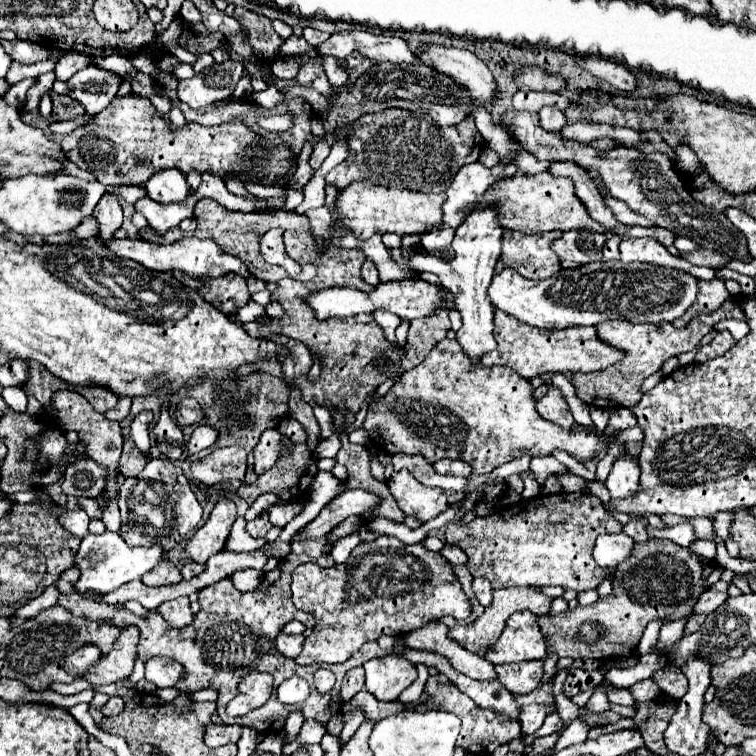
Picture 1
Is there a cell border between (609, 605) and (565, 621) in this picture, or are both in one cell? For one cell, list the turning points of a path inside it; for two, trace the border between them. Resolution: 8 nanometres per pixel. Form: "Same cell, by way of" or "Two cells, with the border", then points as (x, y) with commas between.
Same cell, by way of (587, 614)

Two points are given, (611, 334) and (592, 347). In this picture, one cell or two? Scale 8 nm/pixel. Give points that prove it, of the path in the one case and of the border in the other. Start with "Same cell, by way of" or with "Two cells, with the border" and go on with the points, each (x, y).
Two cells, with the border (574, 374), (605, 370), (624, 357), (624, 353), (621, 350), (602, 342), (598, 338), (596, 327)

